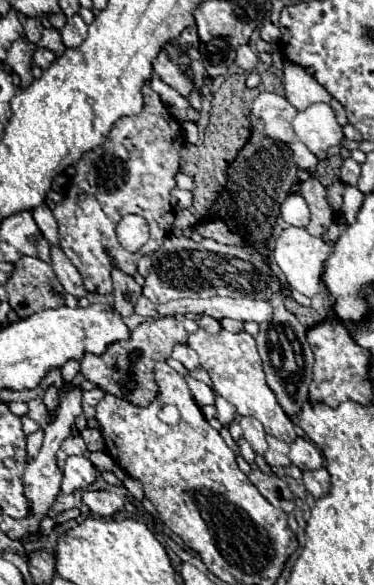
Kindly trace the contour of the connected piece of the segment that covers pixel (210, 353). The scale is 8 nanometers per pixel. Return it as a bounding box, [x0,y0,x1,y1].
[189,330,297,444]

